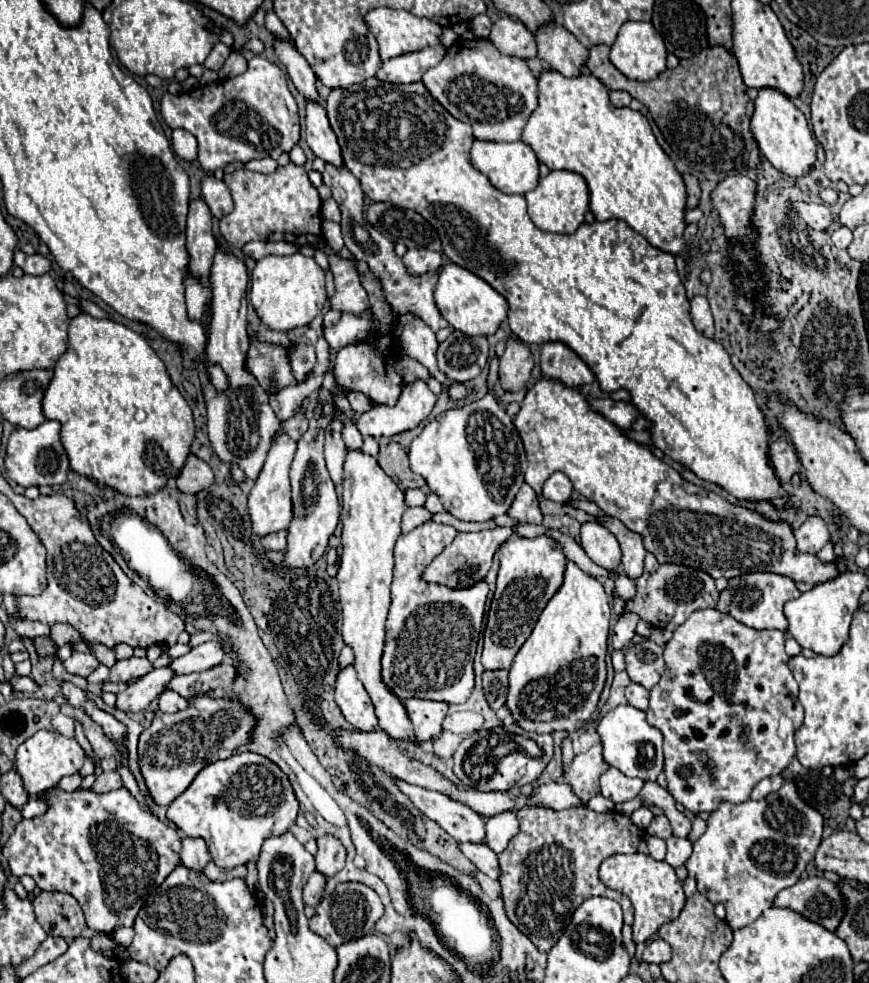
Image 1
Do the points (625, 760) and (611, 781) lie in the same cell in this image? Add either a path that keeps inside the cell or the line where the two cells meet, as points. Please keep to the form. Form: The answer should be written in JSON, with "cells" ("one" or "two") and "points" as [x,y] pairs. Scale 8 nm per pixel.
{"cells":"two","points":[[610,767],[616,767],[617,769],[620,769],[623,773],[625,773],[627,777],[639,778],[642,779],[644,782]]}

